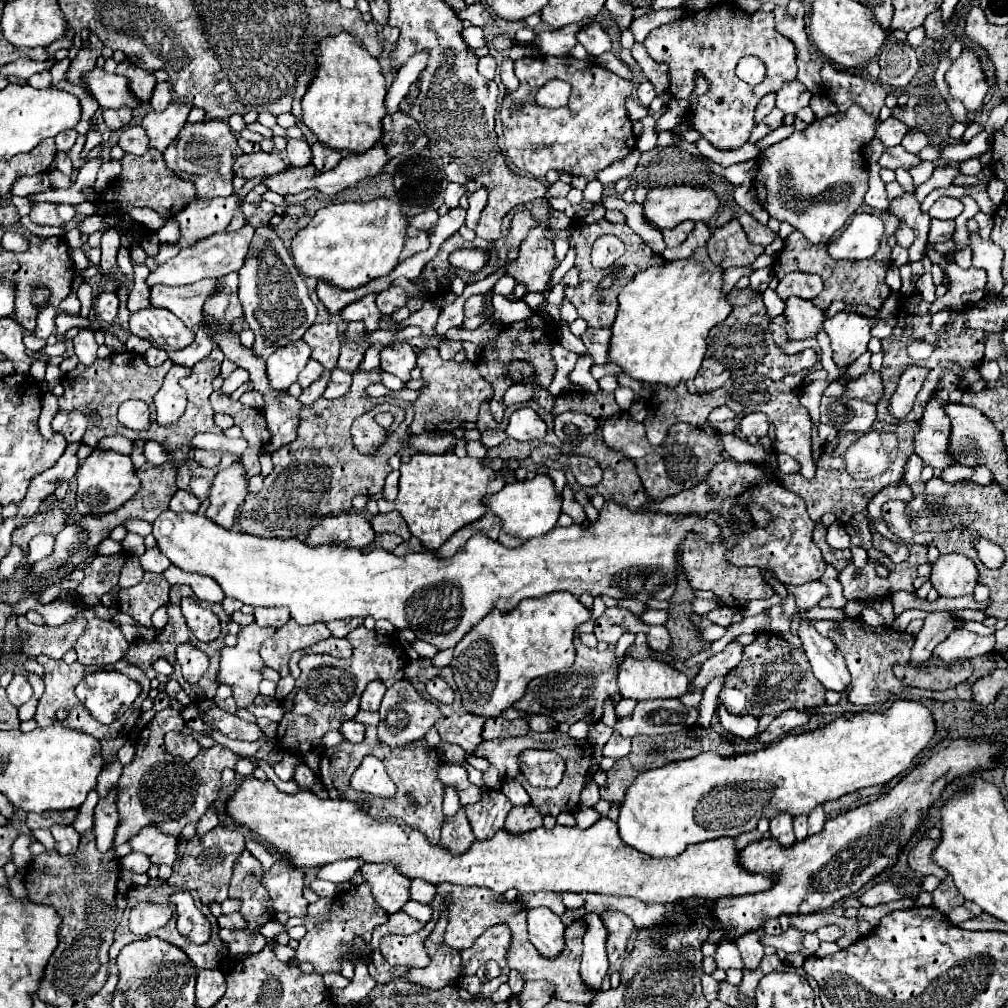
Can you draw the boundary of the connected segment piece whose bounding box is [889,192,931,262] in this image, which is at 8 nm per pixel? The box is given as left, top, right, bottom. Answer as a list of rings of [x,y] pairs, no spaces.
[[[907,192],[901,198],[895,198],[891,202],[889,213],[897,216],[901,222],[909,224],[915,230],[915,240],[909,247],[908,253],[911,262],[920,261],[924,256],[924,251],[927,246],[927,234],[929,234],[929,222],[931,216],[921,212],[919,200],[915,198],[915,194]]]

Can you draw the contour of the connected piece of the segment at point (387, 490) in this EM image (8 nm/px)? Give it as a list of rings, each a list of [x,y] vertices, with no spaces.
[[[398,470],[392,471],[385,479],[385,484],[382,490],[383,498],[387,501],[394,501],[398,494],[398,483],[400,473]]]

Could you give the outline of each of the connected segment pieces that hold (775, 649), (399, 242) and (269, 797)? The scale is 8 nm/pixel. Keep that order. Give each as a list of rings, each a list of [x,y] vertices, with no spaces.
[[[763,632],[759,640],[745,646],[741,666],[725,676],[719,704],[723,704],[731,714],[753,714],[755,718],[759,718],[763,714],[769,714],[767,710],[771,710],[771,706],[777,706],[773,708],[777,710],[777,714],[787,708],[807,710],[821,706],[825,704],[825,688],[817,678],[813,678],[811,666],[801,648],[789,646],[787,640],[773,632]]]
[[[375,198],[369,202],[343,202],[343,204],[327,204],[309,222],[307,228],[299,230],[297,236],[293,238],[291,250],[295,258],[295,266],[305,274],[305,276],[315,276],[319,280],[327,280],[333,286],[341,290],[353,290],[359,288],[373,278],[387,276],[399,262],[399,254],[405,246],[405,236],[407,236],[407,226],[409,220],[401,206],[389,198]]]
[[[247,778],[243,780],[243,786],[235,792],[235,796],[227,802],[229,816],[247,826],[249,830],[263,836],[271,846],[275,846],[277,854],[289,856],[291,862],[297,868],[321,868],[325,864],[331,864],[335,860],[345,858],[359,858],[363,862],[387,862],[393,860],[403,874],[409,874],[409,878],[421,878],[431,884],[461,884],[461,886],[485,886],[493,890],[495,894],[503,894],[509,888],[515,888],[519,892],[539,892],[539,890],[553,890],[553,892],[597,892],[597,894],[617,894],[617,896],[633,896],[641,902],[659,902],[659,904],[673,904],[683,898],[705,898],[705,900],[717,900],[725,896],[745,896],[745,894],[757,894],[765,892],[775,884],[775,876],[763,876],[753,874],[741,868],[739,864],[739,850],[735,846],[733,838],[715,838],[707,840],[695,846],[689,846],[679,858],[651,858],[647,854],[639,854],[637,850],[631,850],[631,846],[623,844],[619,838],[619,832],[615,830],[615,822],[609,818],[597,820],[591,828],[567,828],[567,826],[555,826],[553,830],[537,828],[523,834],[509,834],[507,830],[499,830],[493,838],[487,840],[475,840],[465,854],[453,856],[443,846],[435,846],[427,840],[427,836],[411,828],[405,820],[387,816],[383,820],[373,818],[367,814],[369,804],[359,806],[357,802],[335,798],[335,800],[321,800],[311,792],[295,792],[285,794],[281,792],[271,780],[257,780]]]

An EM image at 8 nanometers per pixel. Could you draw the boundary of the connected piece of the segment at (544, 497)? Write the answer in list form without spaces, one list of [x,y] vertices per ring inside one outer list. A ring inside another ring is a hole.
[[[543,474],[543,476],[535,476],[531,480],[505,484],[505,488],[501,492],[487,498],[487,506],[491,508],[491,512],[495,512],[501,518],[505,532],[509,532],[521,540],[529,540],[535,536],[543,536],[555,528],[557,518],[561,514],[561,496],[557,494],[553,480],[547,474]]]

